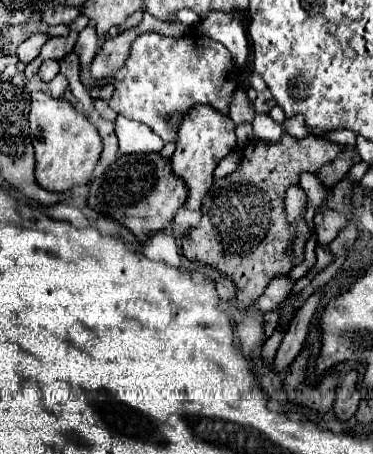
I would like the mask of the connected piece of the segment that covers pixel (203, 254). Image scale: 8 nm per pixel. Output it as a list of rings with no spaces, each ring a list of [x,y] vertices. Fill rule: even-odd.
[[[287,133],[279,143],[249,141],[243,149],[241,165],[231,175],[213,183],[201,207],[199,227],[191,229],[189,239],[183,241],[183,255],[231,279],[237,291],[239,311],[251,307],[263,295],[271,279],[287,275],[293,265],[303,261],[309,225],[305,219],[299,219],[297,231],[291,231],[283,209],[285,191],[289,185],[299,183],[303,171],[315,173],[319,167],[339,157],[341,151],[341,145],[315,135],[297,139]],[[289,241],[293,241],[295,257],[285,255]]]

